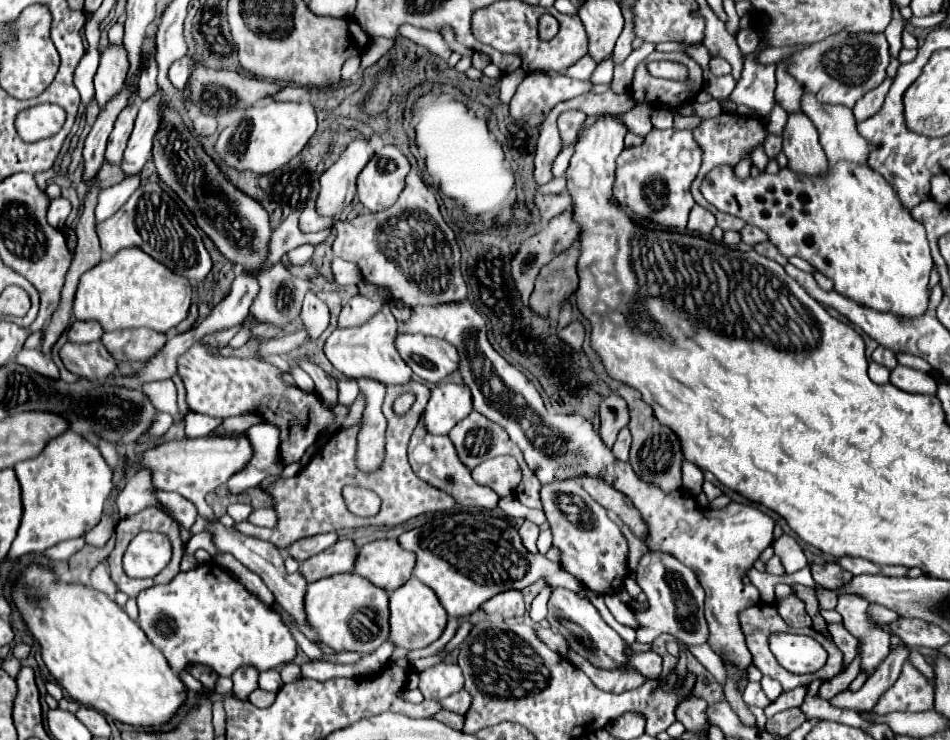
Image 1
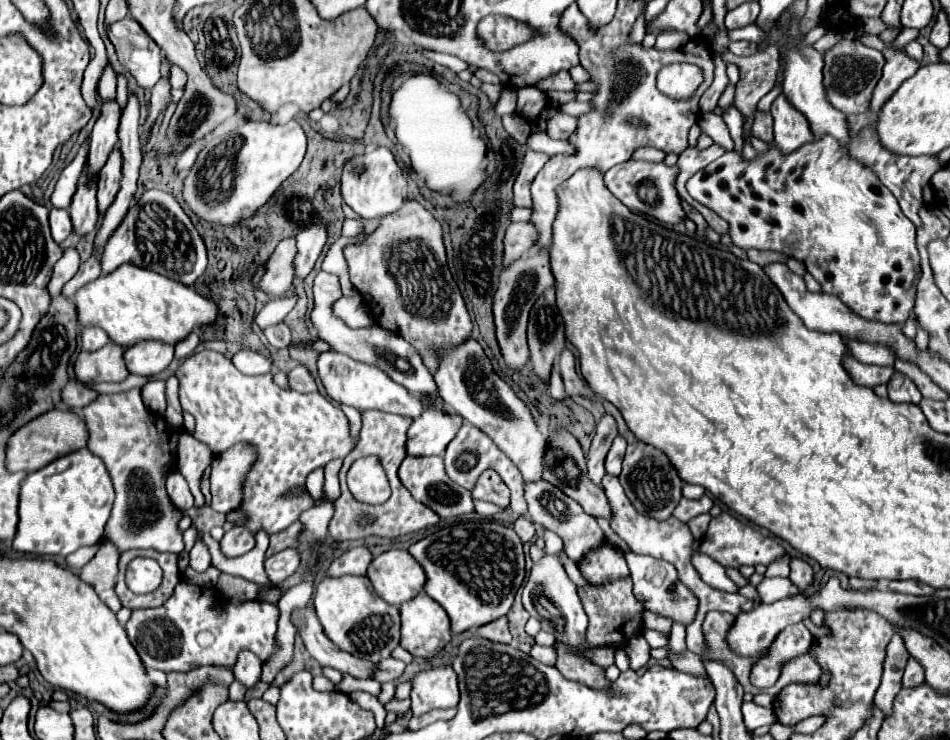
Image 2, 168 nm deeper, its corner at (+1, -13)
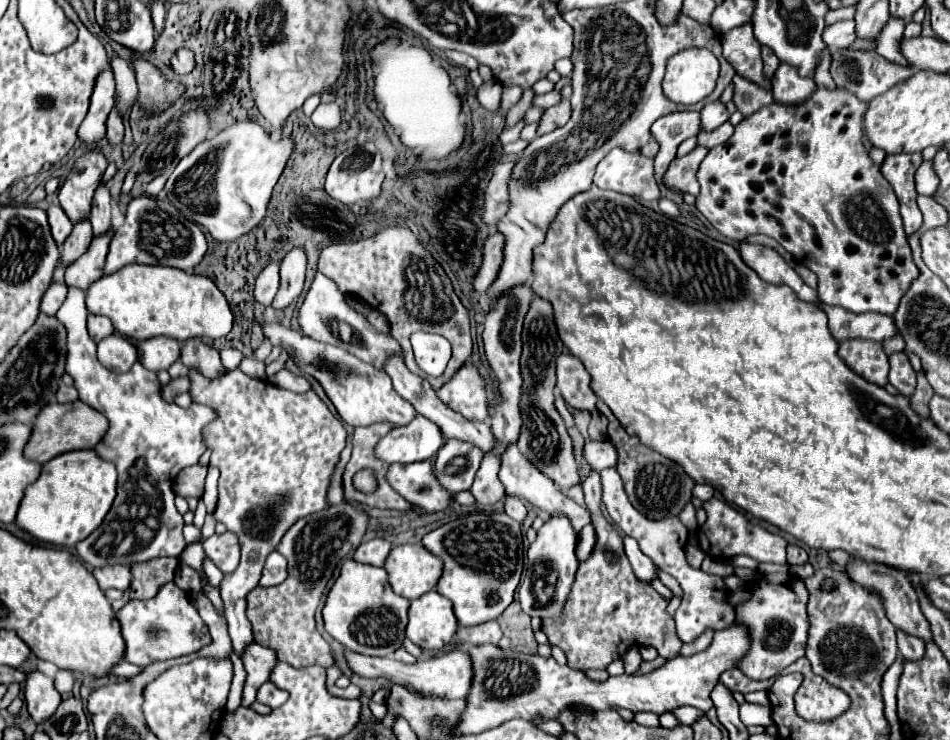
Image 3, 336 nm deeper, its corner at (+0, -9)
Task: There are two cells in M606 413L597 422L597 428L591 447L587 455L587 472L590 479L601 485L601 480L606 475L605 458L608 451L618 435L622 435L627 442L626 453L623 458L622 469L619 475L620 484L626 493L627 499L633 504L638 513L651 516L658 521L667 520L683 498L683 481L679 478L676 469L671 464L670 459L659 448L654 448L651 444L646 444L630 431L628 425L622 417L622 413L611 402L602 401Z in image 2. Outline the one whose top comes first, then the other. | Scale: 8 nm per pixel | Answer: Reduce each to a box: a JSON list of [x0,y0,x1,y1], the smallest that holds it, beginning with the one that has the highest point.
[[602,401,683,521],[587,413,619,485]]

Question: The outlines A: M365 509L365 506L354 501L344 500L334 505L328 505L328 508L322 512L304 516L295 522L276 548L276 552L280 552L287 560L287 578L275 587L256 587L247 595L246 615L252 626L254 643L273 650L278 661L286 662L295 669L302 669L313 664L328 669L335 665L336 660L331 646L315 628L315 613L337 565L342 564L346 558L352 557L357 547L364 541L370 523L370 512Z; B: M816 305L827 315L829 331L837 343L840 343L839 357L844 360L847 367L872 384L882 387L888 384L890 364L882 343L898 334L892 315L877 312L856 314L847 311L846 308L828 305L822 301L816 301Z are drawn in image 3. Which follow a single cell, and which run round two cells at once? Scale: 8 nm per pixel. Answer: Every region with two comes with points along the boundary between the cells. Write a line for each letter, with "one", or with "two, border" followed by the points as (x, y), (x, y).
A: one
B: two, border (841, 343), (845, 338), (867, 338), (881, 343)

